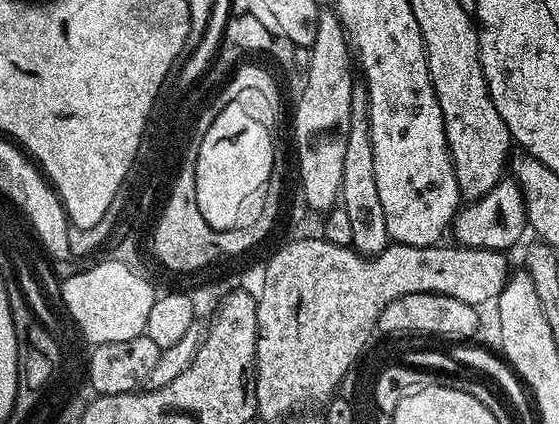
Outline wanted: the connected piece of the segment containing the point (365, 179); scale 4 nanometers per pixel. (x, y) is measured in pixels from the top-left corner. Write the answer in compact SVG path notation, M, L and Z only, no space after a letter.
M353 84L350 135L346 135L346 155L342 159L342 183L338 201L350 218L350 228L354 231L351 248L366 257L373 257L390 244L390 238L386 231L386 215L382 212L382 199L378 199L378 179L374 179L374 147L372 127L368 123L369 112L369 86Z

